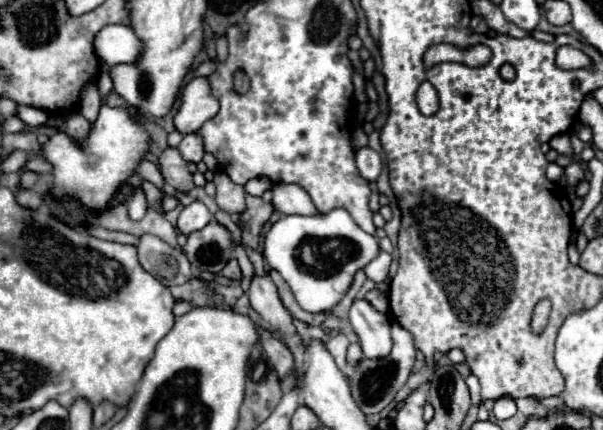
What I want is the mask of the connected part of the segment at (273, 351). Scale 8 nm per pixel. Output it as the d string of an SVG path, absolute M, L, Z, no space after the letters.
M263 330L259 342L261 342L263 350L267 352L273 368L275 368L277 374L279 374L279 378L287 378L287 376L291 376L291 374L295 372L295 370L293 370L293 368L295 368L295 360L293 360L293 356L291 356L291 350L289 350L281 340L273 338L271 332Z

